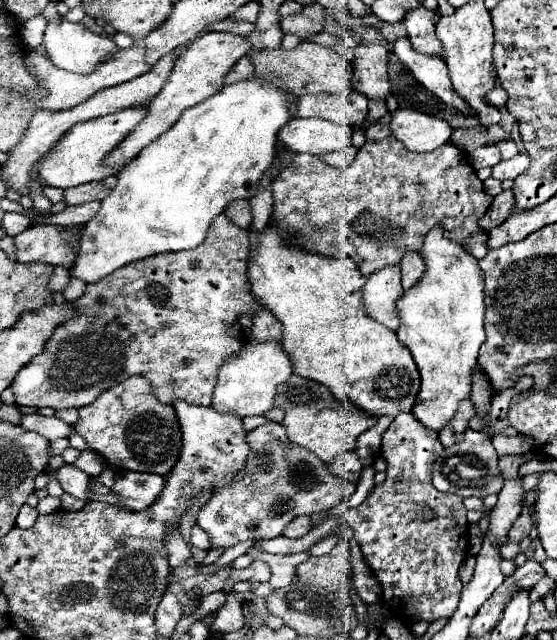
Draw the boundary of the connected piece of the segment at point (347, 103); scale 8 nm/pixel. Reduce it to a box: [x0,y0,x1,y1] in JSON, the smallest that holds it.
[298,91,368,125]

